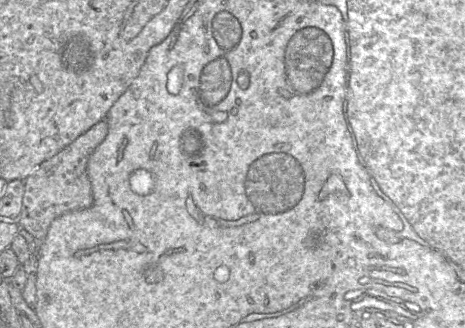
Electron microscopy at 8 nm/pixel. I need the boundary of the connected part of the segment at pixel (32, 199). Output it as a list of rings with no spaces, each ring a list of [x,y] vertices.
[[[99,121],[56,155],[41,163],[24,179],[22,209],[18,223],[33,236],[31,253],[37,261],[51,223],[67,212],[87,209],[93,205],[94,197],[87,164],[89,157],[104,141],[107,133],[107,121]]]

